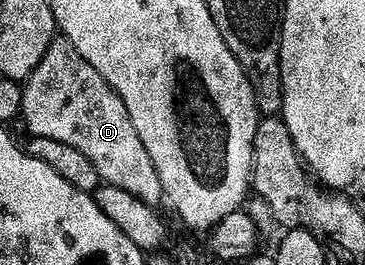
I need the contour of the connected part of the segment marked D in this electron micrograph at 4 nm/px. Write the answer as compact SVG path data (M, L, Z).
M63 36L53 41L39 68L35 68L35 72L24 83L21 118L32 137L59 140L59 144L68 144L70 148L86 154L95 164L102 183L123 188L125 192L152 206L164 201L162 182L147 148L139 139L139 132L135 132L135 124L131 124L127 104L123 104L123 100L109 87L107 80L103 80L103 76L99 76L99 72L95 72L95 68L91 68L91 64L87 64L87 60L83 60L83 56L79 56L79 52L75 52L75 48Z

